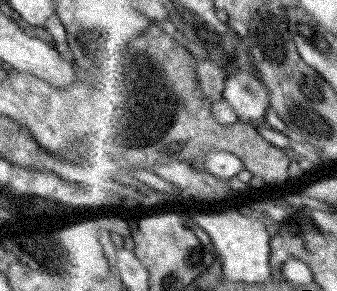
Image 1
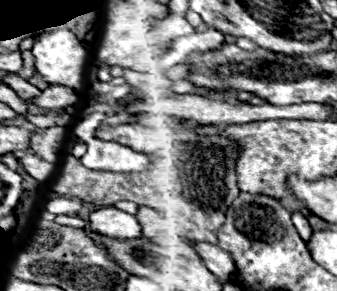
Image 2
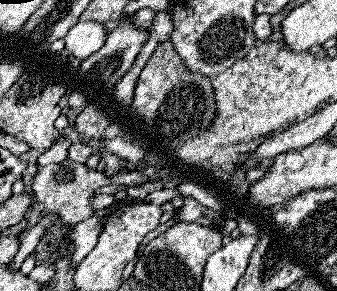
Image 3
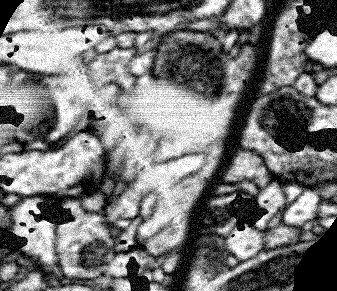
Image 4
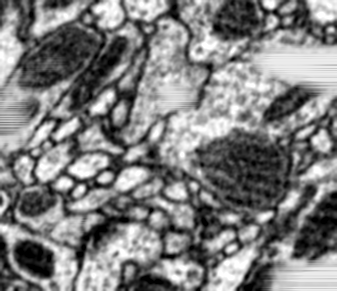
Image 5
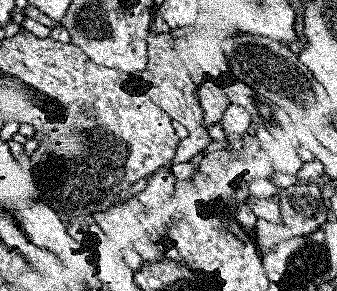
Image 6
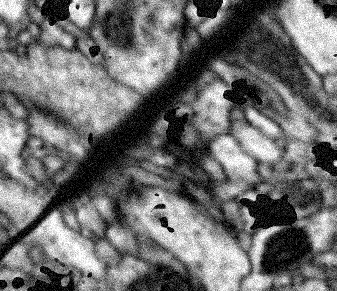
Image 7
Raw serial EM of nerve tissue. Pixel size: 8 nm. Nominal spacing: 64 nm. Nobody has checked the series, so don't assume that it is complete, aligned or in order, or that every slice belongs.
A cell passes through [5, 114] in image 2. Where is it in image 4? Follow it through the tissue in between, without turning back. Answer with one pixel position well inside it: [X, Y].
[8, 271]

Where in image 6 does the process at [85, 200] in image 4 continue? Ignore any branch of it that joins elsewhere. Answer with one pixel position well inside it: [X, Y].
[247, 220]

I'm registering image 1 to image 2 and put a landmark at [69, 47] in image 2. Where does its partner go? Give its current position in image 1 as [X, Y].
[229, 258]

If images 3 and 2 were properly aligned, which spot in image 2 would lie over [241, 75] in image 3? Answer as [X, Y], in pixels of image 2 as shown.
[264, 180]

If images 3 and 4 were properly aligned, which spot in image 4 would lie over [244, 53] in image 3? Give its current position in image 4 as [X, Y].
[277, 92]

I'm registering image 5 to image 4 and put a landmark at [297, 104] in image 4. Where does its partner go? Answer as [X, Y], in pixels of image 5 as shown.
[251, 16]

